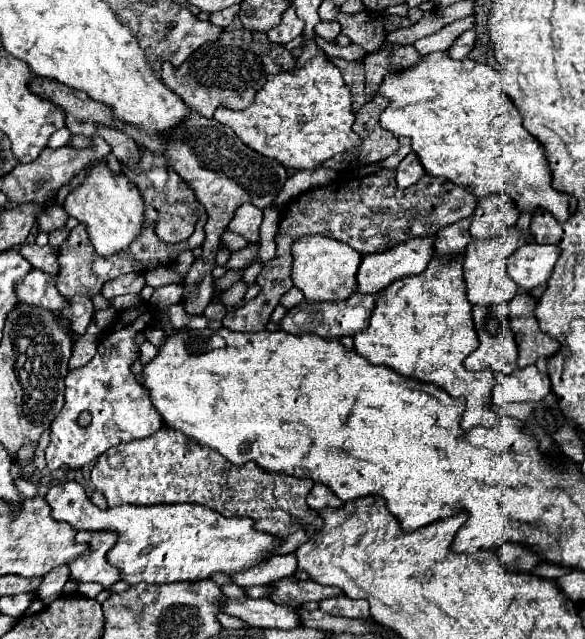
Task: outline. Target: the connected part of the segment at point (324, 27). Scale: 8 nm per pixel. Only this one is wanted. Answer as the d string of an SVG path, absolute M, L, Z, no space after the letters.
M332 20L332 22L320 22L316 26L316 34L320 38L324 38L326 42L334 44L336 38L338 38L338 34L340 34L340 22L336 22L336 20Z

